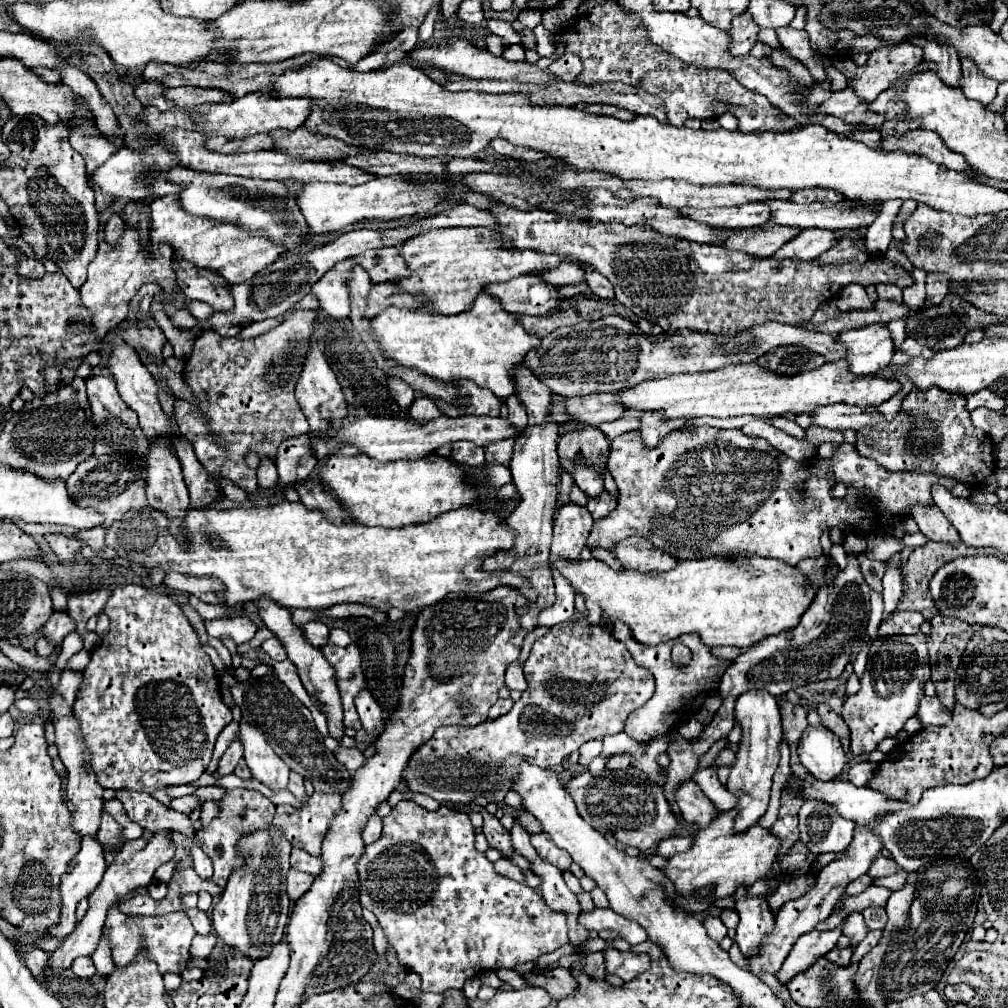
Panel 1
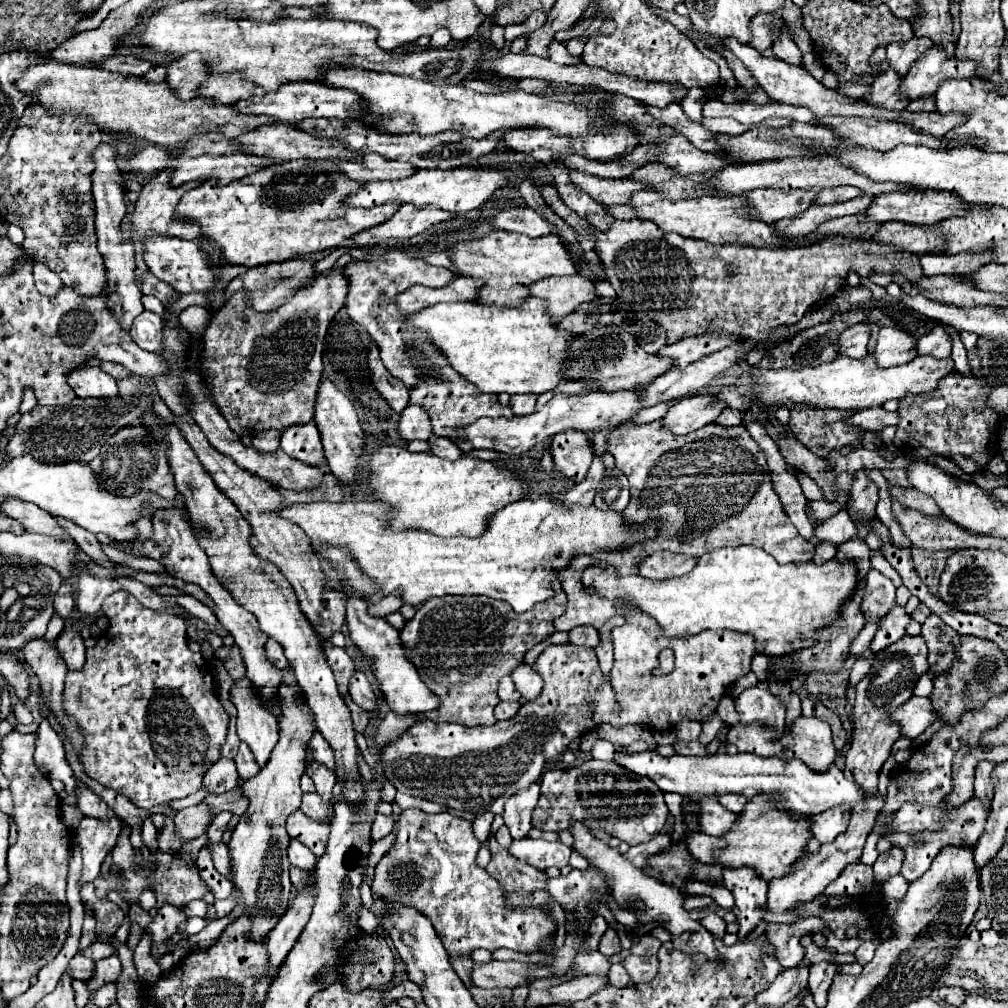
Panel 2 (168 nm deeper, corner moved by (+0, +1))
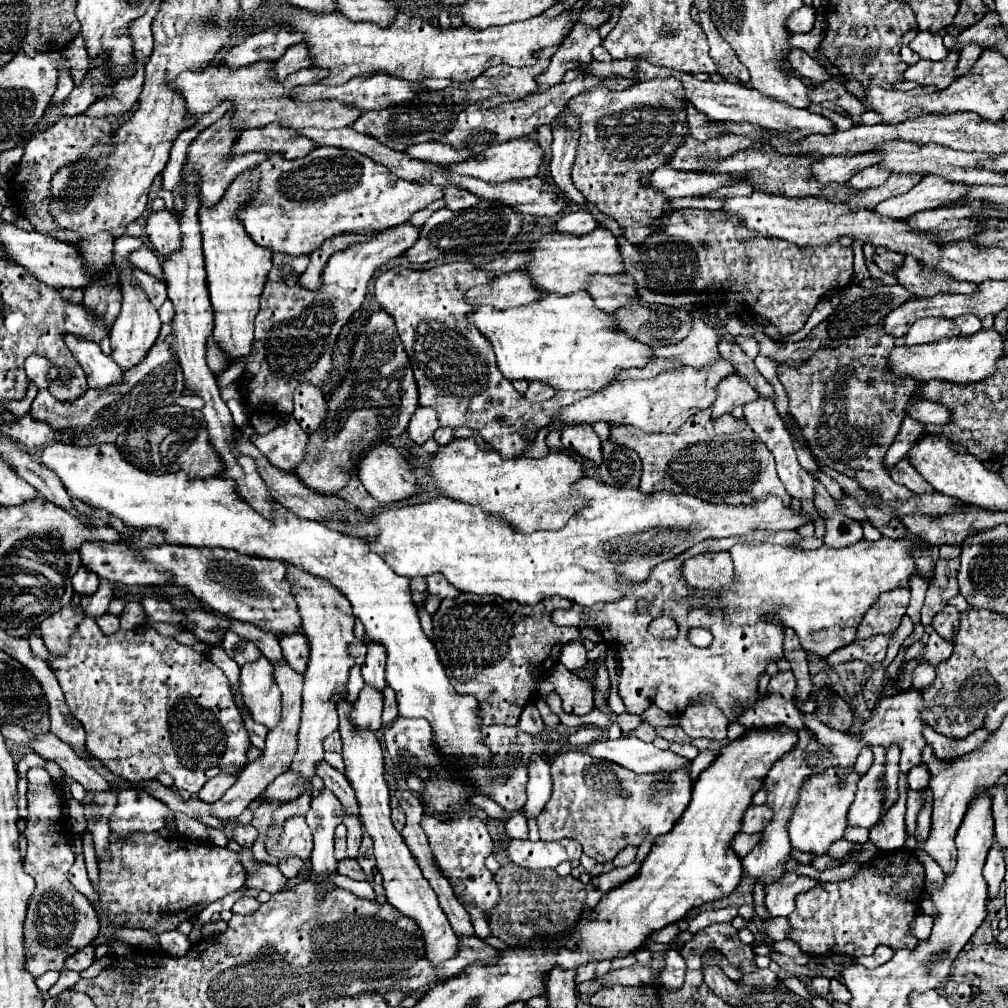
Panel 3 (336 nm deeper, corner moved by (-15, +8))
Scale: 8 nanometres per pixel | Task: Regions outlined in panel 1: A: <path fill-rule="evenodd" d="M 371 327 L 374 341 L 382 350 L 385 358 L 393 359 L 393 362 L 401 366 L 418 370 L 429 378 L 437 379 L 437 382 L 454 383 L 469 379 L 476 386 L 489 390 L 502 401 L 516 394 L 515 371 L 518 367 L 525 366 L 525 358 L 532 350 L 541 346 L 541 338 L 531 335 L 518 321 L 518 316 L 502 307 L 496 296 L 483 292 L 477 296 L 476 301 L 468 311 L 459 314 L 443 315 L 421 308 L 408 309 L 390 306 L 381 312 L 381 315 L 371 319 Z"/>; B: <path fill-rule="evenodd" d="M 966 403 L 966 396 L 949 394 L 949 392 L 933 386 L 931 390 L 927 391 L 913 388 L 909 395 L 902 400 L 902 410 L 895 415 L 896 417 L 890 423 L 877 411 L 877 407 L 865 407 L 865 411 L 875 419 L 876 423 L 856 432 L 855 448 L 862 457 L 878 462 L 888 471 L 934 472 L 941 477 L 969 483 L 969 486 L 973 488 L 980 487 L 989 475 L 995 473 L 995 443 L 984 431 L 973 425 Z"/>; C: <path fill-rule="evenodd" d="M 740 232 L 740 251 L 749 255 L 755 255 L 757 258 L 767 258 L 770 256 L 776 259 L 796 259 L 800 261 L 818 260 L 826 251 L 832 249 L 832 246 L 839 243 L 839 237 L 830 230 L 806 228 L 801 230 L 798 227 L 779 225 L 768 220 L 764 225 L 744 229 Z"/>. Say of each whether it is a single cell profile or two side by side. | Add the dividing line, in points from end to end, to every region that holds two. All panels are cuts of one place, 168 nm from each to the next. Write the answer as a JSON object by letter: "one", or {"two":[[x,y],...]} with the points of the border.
{"A":"one","B":"one","C":{"two":[[801,230],[796,236],[788,240],[773,256]]}}

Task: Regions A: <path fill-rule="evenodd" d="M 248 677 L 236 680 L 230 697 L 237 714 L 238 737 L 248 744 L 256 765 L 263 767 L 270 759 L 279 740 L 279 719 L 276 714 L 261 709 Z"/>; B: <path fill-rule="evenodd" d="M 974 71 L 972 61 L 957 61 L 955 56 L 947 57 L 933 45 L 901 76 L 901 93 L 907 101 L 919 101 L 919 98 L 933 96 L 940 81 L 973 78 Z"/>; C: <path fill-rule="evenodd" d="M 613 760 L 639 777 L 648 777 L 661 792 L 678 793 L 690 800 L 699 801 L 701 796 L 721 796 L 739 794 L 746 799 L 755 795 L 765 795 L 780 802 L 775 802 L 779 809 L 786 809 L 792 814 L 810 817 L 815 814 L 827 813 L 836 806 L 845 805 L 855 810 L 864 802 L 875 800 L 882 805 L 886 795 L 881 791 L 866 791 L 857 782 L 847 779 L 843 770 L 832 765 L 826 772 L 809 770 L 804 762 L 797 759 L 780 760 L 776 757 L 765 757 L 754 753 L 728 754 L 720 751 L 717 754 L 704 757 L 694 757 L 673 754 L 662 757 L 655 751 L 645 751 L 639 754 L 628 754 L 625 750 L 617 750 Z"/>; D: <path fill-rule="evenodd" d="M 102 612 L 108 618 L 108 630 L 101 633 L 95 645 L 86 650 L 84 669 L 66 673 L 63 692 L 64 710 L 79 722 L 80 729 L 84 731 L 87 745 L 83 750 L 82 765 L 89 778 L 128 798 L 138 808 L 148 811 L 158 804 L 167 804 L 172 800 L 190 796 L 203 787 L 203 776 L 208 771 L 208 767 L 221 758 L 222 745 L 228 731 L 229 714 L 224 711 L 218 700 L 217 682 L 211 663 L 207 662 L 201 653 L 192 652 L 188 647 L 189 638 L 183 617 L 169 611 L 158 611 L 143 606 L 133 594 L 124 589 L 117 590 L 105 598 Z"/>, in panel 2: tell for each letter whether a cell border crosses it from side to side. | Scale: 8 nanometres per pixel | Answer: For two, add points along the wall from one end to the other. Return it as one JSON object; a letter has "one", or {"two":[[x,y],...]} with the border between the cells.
{"A":"one","B":"one","C":"one","D":"one"}

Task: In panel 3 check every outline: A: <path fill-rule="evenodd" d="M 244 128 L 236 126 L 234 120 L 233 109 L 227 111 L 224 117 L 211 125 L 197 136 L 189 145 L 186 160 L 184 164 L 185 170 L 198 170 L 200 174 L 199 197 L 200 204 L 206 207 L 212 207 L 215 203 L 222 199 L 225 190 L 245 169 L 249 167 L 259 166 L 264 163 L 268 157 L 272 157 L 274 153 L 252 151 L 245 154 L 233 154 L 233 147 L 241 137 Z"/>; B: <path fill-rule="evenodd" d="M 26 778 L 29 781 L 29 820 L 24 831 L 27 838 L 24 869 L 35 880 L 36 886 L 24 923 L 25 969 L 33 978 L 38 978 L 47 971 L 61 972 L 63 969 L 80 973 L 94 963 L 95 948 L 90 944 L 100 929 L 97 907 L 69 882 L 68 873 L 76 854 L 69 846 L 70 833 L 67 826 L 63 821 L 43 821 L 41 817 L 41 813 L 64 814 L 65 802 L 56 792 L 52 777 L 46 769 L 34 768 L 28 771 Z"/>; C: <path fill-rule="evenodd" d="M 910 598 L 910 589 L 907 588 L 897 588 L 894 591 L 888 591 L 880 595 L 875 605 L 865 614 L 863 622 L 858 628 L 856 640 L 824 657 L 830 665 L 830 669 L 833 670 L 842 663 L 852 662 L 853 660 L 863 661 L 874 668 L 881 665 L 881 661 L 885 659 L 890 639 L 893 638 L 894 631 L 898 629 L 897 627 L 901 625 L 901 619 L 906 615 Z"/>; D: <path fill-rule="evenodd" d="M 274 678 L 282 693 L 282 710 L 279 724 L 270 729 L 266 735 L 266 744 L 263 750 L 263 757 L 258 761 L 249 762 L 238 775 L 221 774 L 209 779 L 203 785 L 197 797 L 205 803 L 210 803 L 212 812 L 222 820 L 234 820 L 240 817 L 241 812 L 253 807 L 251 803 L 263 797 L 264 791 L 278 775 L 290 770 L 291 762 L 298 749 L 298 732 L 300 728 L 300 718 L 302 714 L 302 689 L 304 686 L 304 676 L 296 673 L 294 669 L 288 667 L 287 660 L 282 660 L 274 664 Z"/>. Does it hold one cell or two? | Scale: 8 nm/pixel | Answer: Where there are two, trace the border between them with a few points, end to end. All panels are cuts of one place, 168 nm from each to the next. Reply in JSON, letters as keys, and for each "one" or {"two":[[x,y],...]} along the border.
{"A":"one","B":{"two":[[89,944],[72,952],[65,959],[65,968]]},"C":{"two":[[892,634],[879,633],[856,640]]},"D":{"two":[[237,775],[234,783],[222,797],[210,804]]}}

